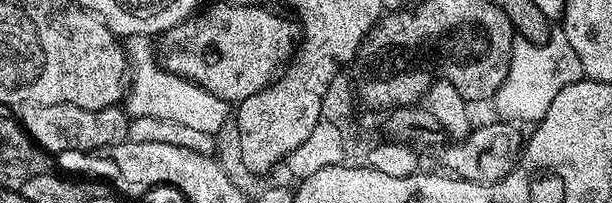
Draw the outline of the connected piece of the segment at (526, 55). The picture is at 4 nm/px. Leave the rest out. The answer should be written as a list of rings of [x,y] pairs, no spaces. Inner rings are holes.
[[[561,30],[555,31],[545,44],[533,44],[527,40],[515,39],[510,55],[508,74],[500,86],[500,90],[492,98],[492,105],[506,122],[523,120],[527,126],[542,120],[548,114],[548,106],[552,106],[552,98],[564,90],[566,84],[583,79],[580,58],[576,58],[576,50],[572,50],[572,42]]]

